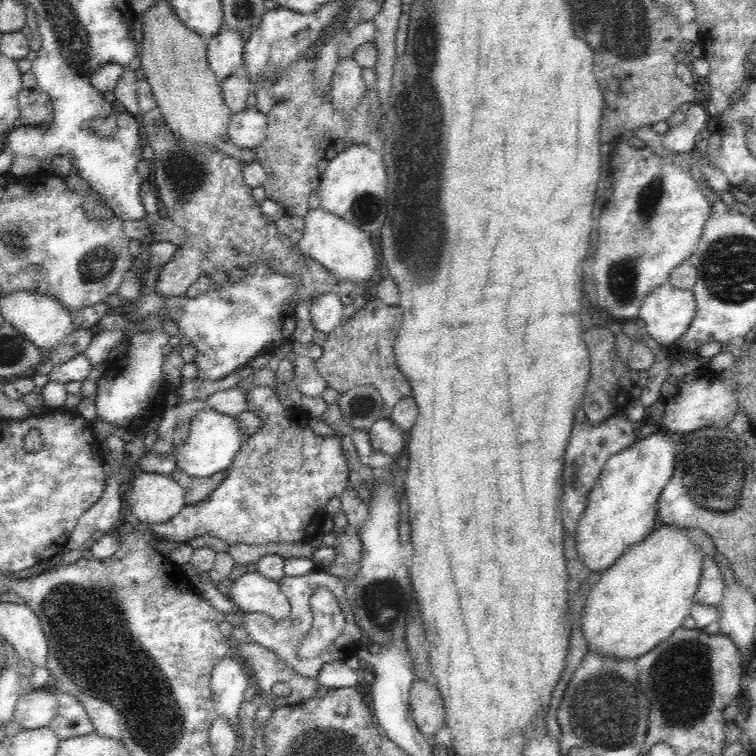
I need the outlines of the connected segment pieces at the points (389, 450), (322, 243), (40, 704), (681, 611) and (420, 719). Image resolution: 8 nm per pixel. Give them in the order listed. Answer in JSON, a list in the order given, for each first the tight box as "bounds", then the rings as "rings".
[{"bounds":[369,417,404,458],"rings":[[[382,417],[369,428],[374,452],[382,452],[392,458],[404,448],[404,431],[392,419]]]},{"bounds":[298,208,378,283],"rings":[[[320,208],[309,210],[304,216],[304,222],[303,234],[298,242],[300,250],[320,263],[322,267],[327,268],[338,283],[376,281],[378,258],[368,234],[343,218]]]},{"bounds":[13,686,57,730],"rings":[[[50,686],[32,689],[18,697],[13,710],[13,722],[21,729],[28,730],[49,726],[57,708],[55,691]]]},{"bounds":[581,526,704,660],"rings":[[[662,526],[628,548],[588,589],[581,630],[589,652],[618,660],[636,660],[670,638],[690,615],[703,570],[704,552],[686,529]]]},{"bounds":[409,678,445,743],"rings":[[[416,678],[412,684],[409,703],[416,726],[432,743],[432,738],[445,724],[444,701],[438,687],[426,679]]]}]

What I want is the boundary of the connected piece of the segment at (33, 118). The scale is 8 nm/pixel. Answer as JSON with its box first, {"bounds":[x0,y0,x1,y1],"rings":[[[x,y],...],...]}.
{"bounds":[17,87,53,126],"rings":[[[23,87],[17,98],[20,121],[25,126],[38,126],[53,120],[53,104],[48,94],[40,87]]]}

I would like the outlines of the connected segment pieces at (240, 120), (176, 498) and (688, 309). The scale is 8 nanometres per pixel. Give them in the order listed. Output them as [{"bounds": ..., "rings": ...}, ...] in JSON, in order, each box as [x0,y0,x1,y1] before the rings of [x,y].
[{"bounds":[226,106,267,150],"rings":[[[254,106],[233,113],[226,134],[236,146],[253,150],[266,138],[267,129],[267,116]]]},{"bounds":[125,472,185,526],"rings":[[[143,472],[138,476],[125,500],[143,526],[164,524],[184,506],[185,490],[170,475]]]},{"bounds":[637,282,696,346],"rings":[[[669,282],[648,292],[637,318],[646,323],[644,332],[662,346],[678,342],[696,317],[693,289],[679,289]]]}]

